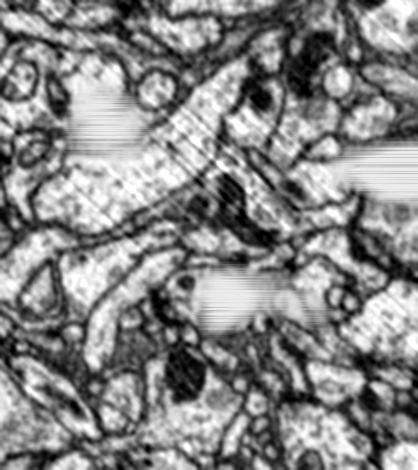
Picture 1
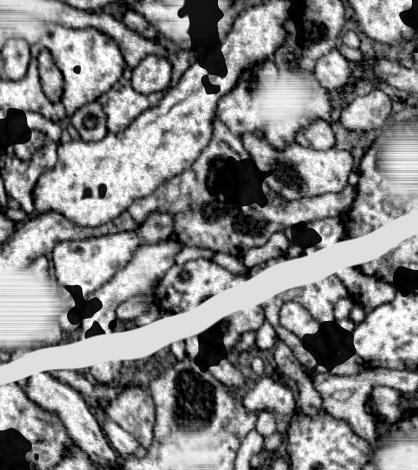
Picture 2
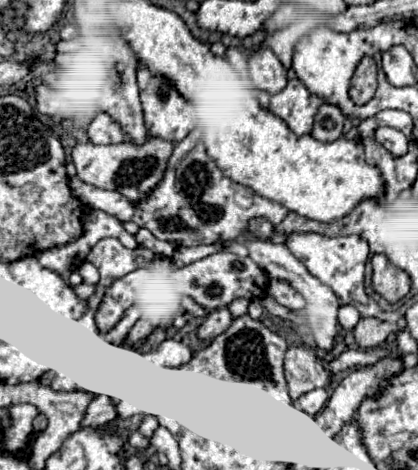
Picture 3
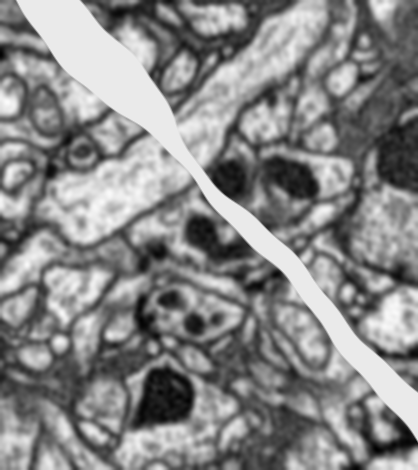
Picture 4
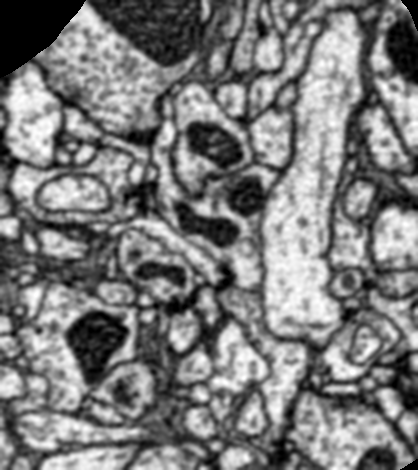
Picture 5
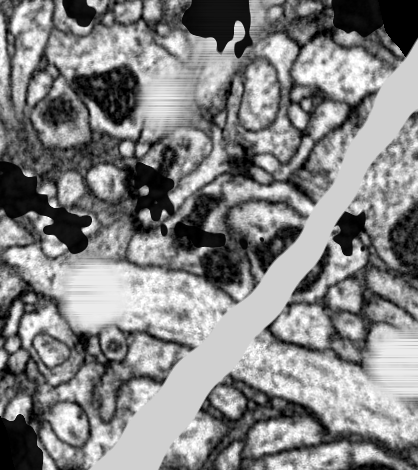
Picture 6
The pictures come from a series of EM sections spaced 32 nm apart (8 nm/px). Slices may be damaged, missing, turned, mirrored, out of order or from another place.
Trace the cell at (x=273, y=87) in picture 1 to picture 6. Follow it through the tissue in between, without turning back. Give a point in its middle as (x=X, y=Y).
(x=311, y=324)

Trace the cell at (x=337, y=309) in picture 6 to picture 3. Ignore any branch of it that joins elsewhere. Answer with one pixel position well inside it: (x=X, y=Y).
(x=103, y=130)

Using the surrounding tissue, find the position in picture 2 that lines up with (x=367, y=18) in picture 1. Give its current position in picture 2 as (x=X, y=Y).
(x=363, y=9)

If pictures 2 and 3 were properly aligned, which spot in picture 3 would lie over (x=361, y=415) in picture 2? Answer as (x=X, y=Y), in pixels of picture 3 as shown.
(x=48, y=430)

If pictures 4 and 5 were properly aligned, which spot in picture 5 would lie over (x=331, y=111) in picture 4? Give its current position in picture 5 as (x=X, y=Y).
(x=248, y=75)

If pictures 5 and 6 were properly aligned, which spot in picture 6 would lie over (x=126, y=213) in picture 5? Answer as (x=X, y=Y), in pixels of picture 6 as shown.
(x=228, y=145)

